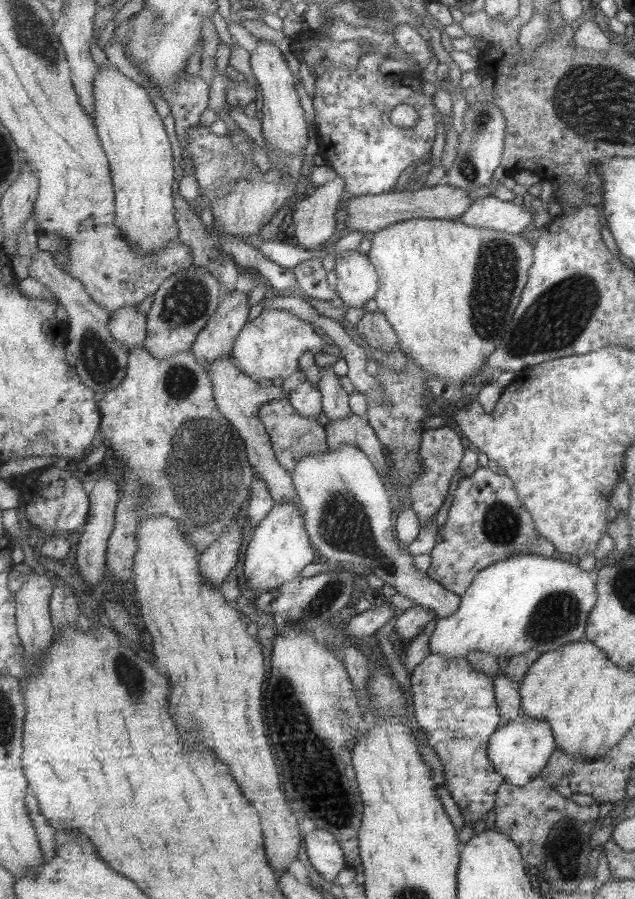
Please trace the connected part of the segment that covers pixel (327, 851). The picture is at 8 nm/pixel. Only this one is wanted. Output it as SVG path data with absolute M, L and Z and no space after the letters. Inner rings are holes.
M313 830L305 836L305 852L311 866L320 874L324 881L333 883L337 873L345 868L344 854L333 835L325 830Z

